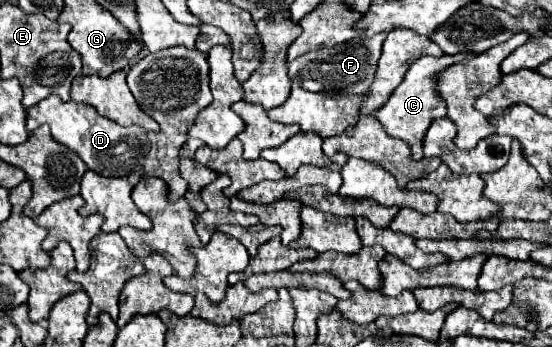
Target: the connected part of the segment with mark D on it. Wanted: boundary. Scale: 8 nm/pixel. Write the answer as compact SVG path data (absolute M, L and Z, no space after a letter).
M47 97L47 99L39 101L37 105L33 105L31 109L27 109L27 131L29 133L35 131L43 123L47 123L51 127L53 139L57 139L59 143L63 143L65 147L75 151L91 171L95 171L95 173L99 173L103 177L125 177L125 175L141 171L143 161L145 161L147 153L149 153L149 145L151 145L145 129L141 129L141 127L121 127L115 121L101 117L91 105L83 105L83 103L75 103L75 101L63 103L59 97Z

